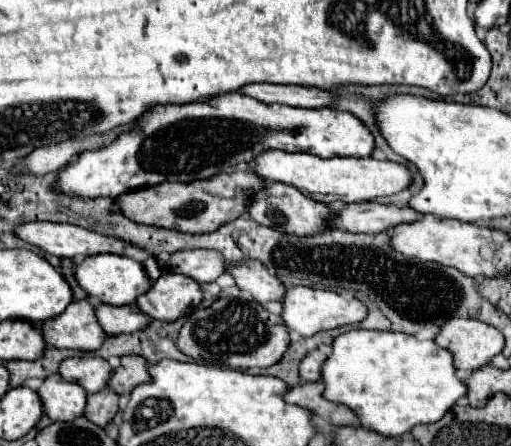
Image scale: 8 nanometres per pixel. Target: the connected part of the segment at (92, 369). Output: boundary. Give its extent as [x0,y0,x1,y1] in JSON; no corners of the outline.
[59,356,113,394]

